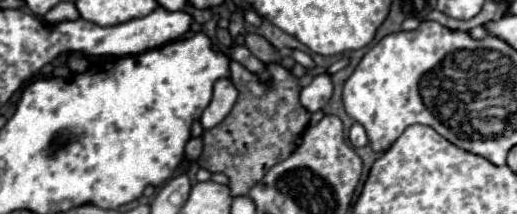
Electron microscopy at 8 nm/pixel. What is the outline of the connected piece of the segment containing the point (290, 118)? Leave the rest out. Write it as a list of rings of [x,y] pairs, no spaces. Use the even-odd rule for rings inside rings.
[[[239,62],[229,64],[231,80],[239,90],[239,98],[229,116],[215,128],[203,132],[203,154],[197,164],[209,172],[223,172],[229,178],[233,196],[245,196],[277,162],[289,158],[295,150],[295,136],[301,134],[311,114],[299,104],[299,80],[279,64],[269,64],[271,86],[261,84],[255,74]]]

